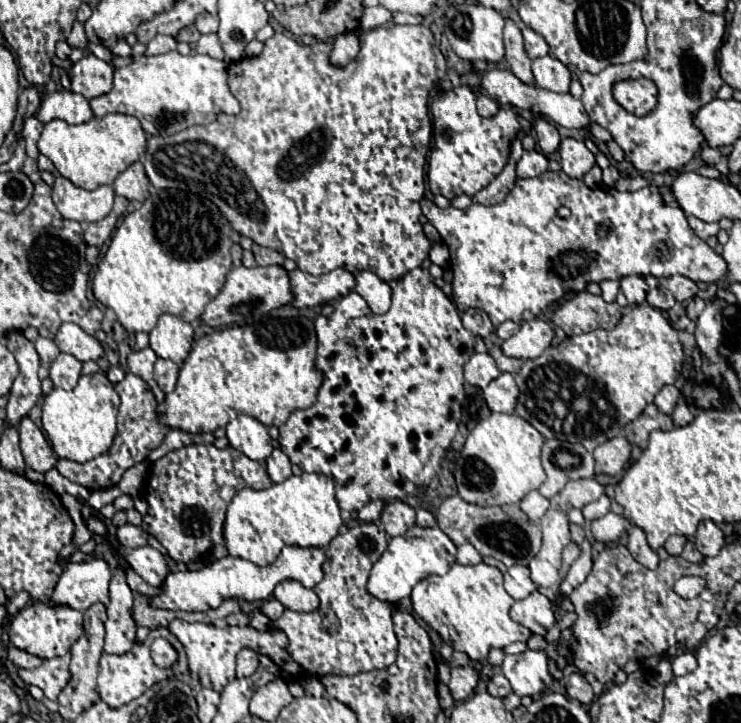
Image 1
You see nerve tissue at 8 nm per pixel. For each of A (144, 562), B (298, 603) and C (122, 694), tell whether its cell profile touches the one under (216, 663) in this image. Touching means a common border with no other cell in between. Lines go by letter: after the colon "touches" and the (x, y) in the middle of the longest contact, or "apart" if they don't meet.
A: apart
B: apart
C: touches (183, 647)

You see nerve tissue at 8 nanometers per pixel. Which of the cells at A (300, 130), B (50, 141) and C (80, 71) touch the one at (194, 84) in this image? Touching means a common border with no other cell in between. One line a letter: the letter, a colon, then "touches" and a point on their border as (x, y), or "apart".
A: touches (216, 118)
B: touches (126, 114)
C: touches (106, 92)

